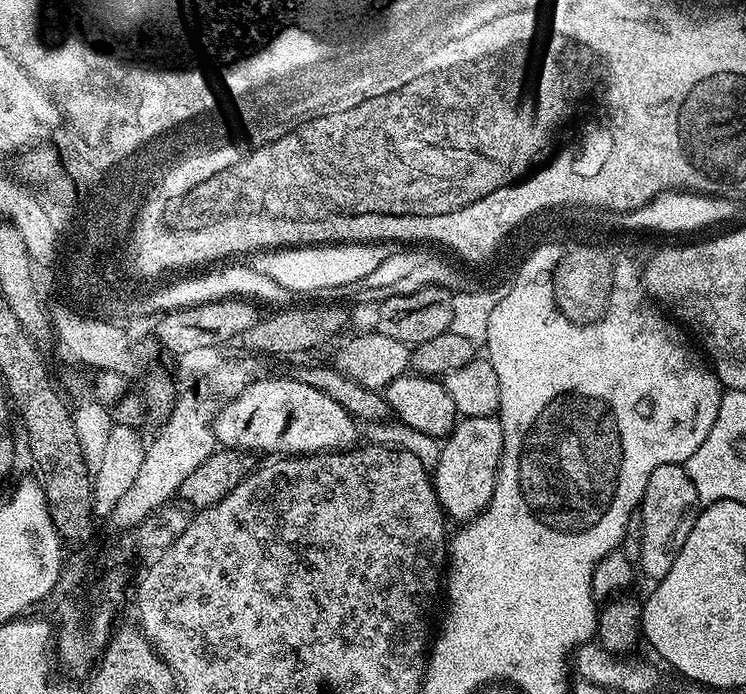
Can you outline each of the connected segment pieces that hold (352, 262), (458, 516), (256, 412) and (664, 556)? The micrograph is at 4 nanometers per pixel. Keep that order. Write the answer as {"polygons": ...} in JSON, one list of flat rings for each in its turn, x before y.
{"polygons":[[[377,242,371,245,372,260,364,261,364,252,369,251,366,243,300,245,296,248,265,249,253,253,248,266,258,274,272,278,287,293,318,292,348,286,353,287,377,270,394,248,391,243]],[[466,416,457,419,456,425,452,427,452,433,443,441,440,448,440,457,436,460,436,472,431,473,432,485,436,488,436,497,441,508,444,509,445,517,452,516,456,522,467,522,475,518,480,511,490,502,496,485,496,475,500,469,502,458,502,426,496,416]],[[280,376,277,380,263,380,257,378,251,384,246,385,241,392,235,393,234,398,229,399,224,409,222,407,215,413,214,419,211,421,213,434,216,438,217,445,226,448,239,448,249,454,257,454,256,452,276,452,272,454,283,454,285,457,290,456,311,456,314,452,338,452,347,450,357,443,356,427,357,421,346,410,342,410,342,406,338,406,338,402,334,402,334,398,326,398,326,394,322,394,322,390,314,390,314,386,306,386,306,382,298,382,287,376]],[[685,465,658,466,654,474,650,474,650,482,646,482,644,497,638,509,642,518,642,554,638,568,649,576,649,581,655,582,670,574,670,566,674,566,674,558,678,558,682,542,686,542,690,530,694,530,701,507,698,490,694,490,694,482,690,482]]]}

